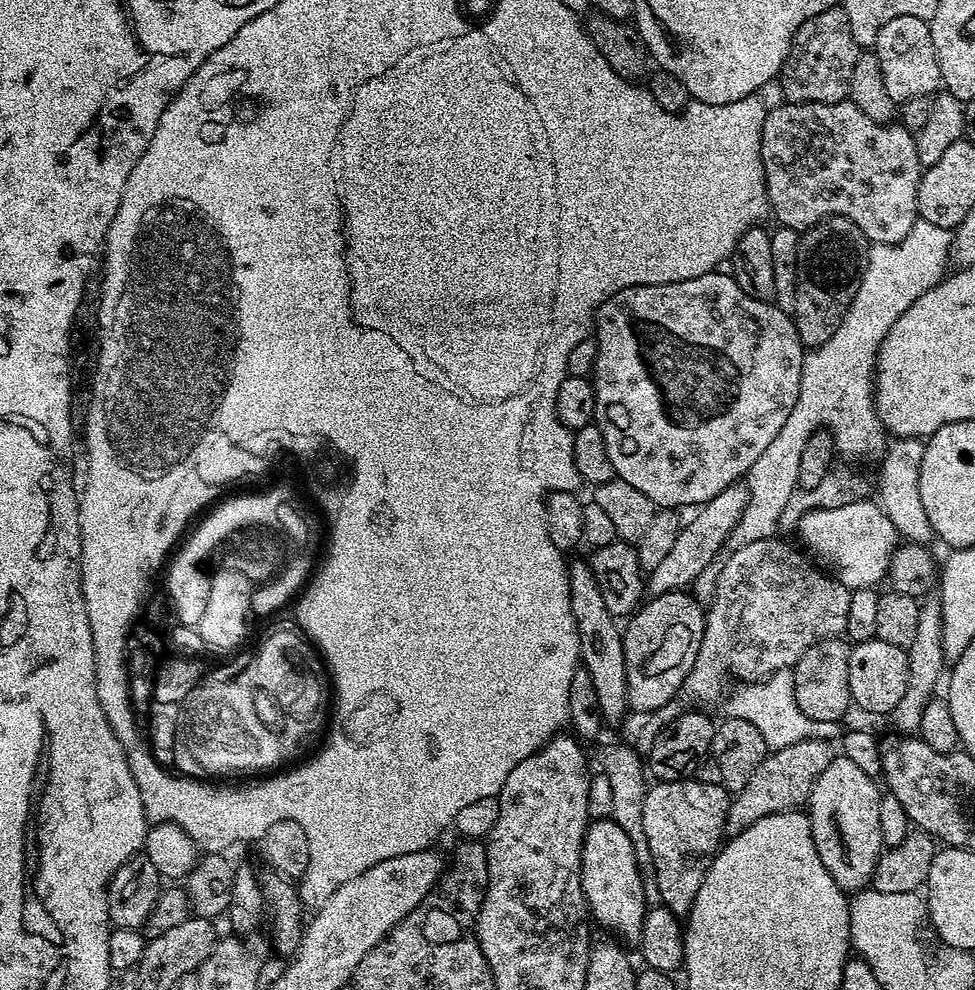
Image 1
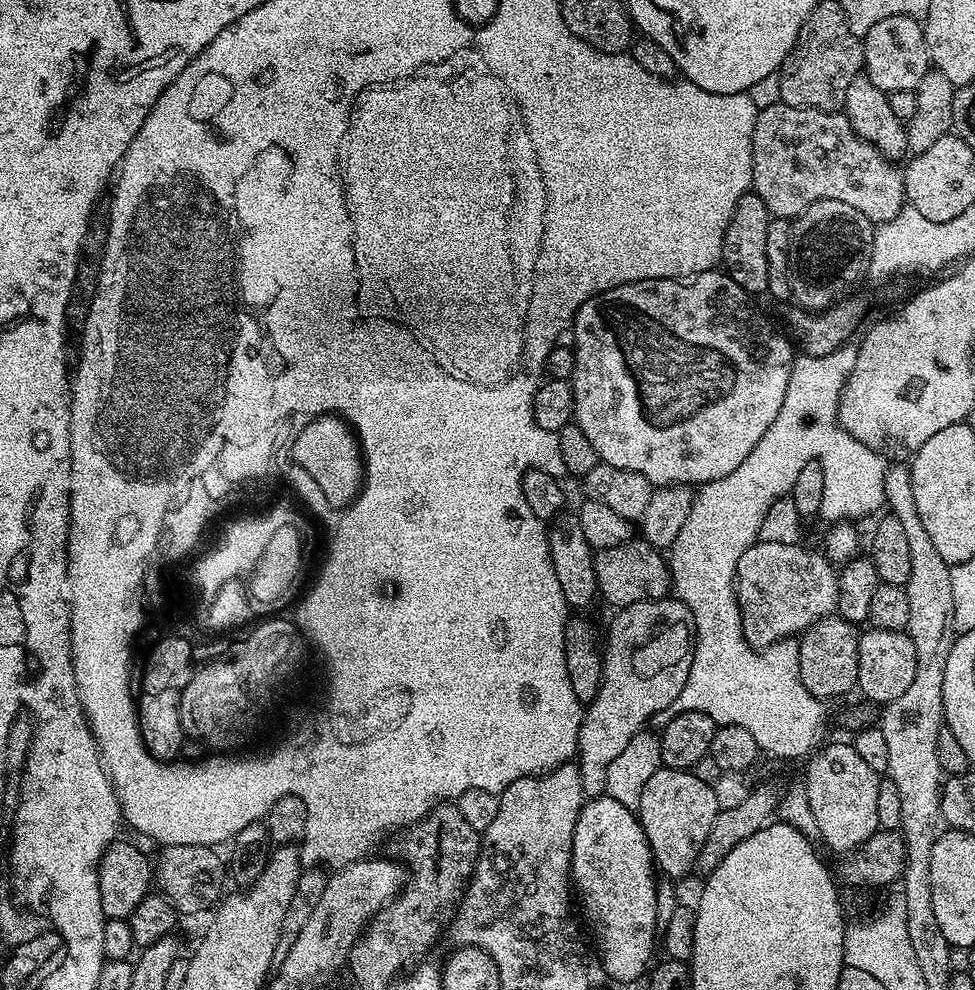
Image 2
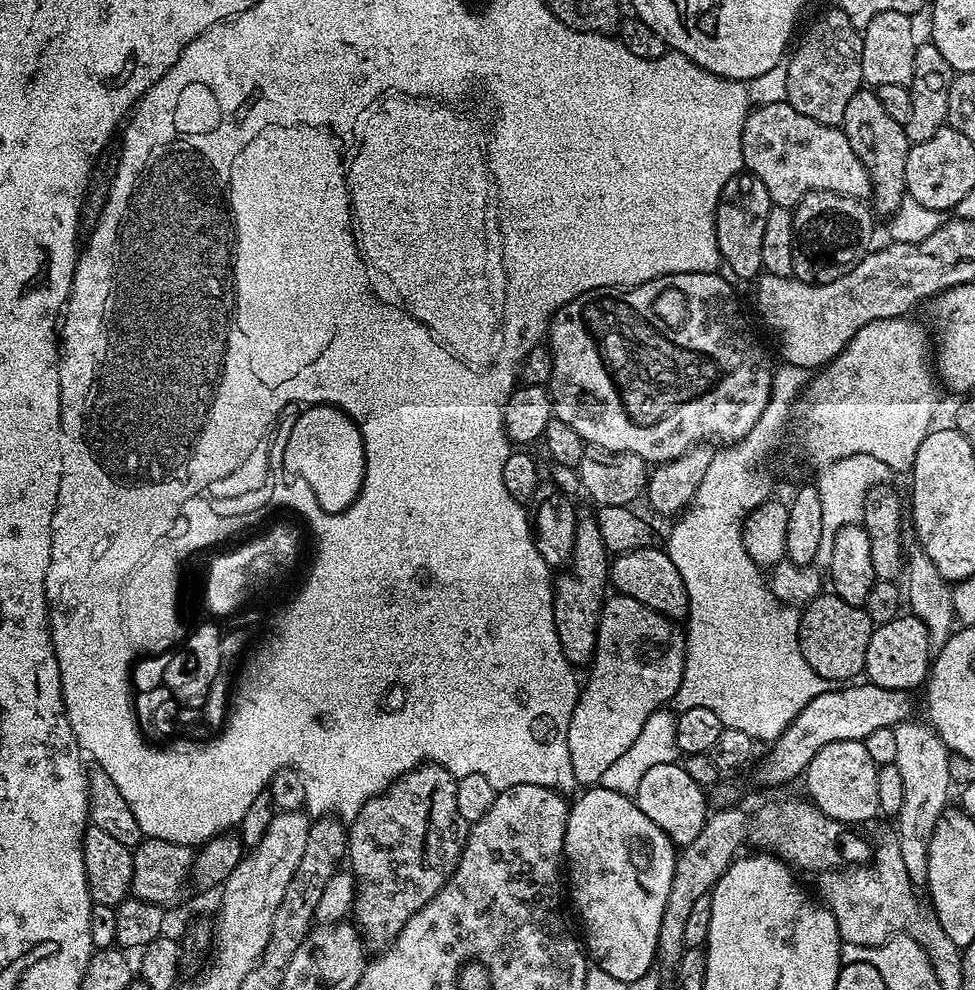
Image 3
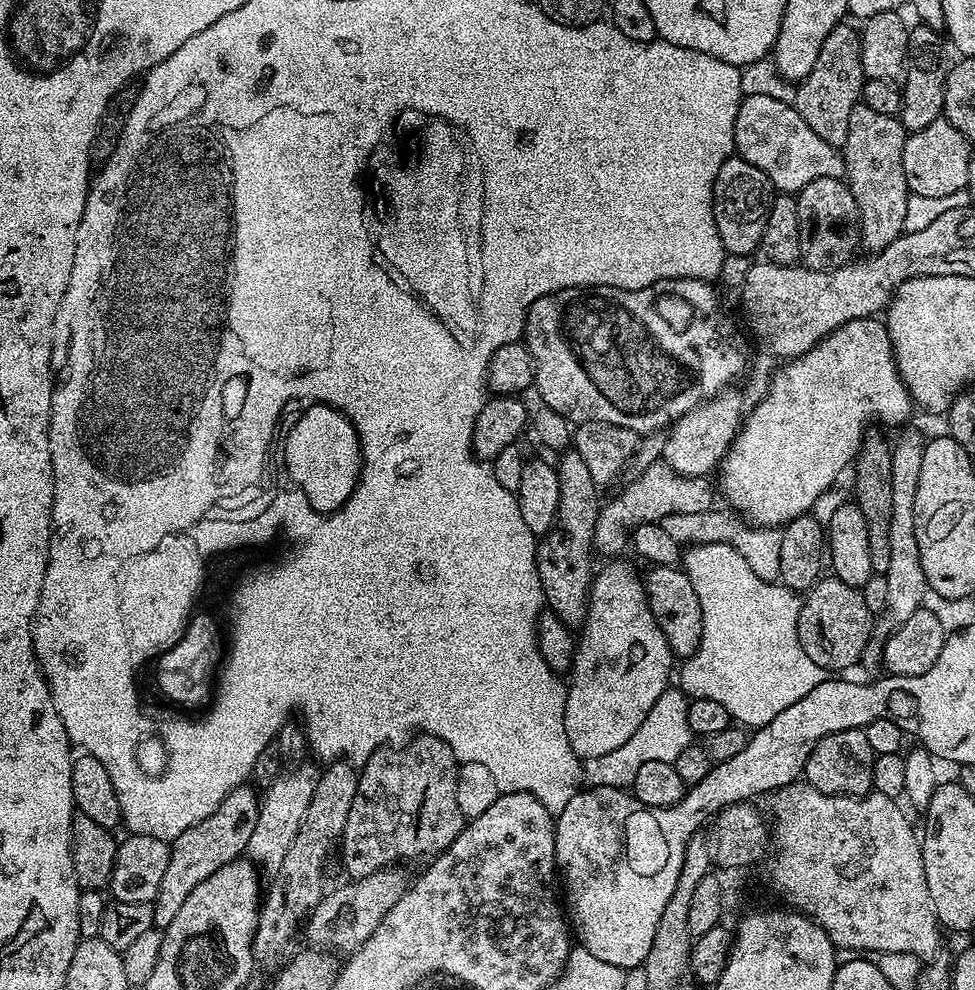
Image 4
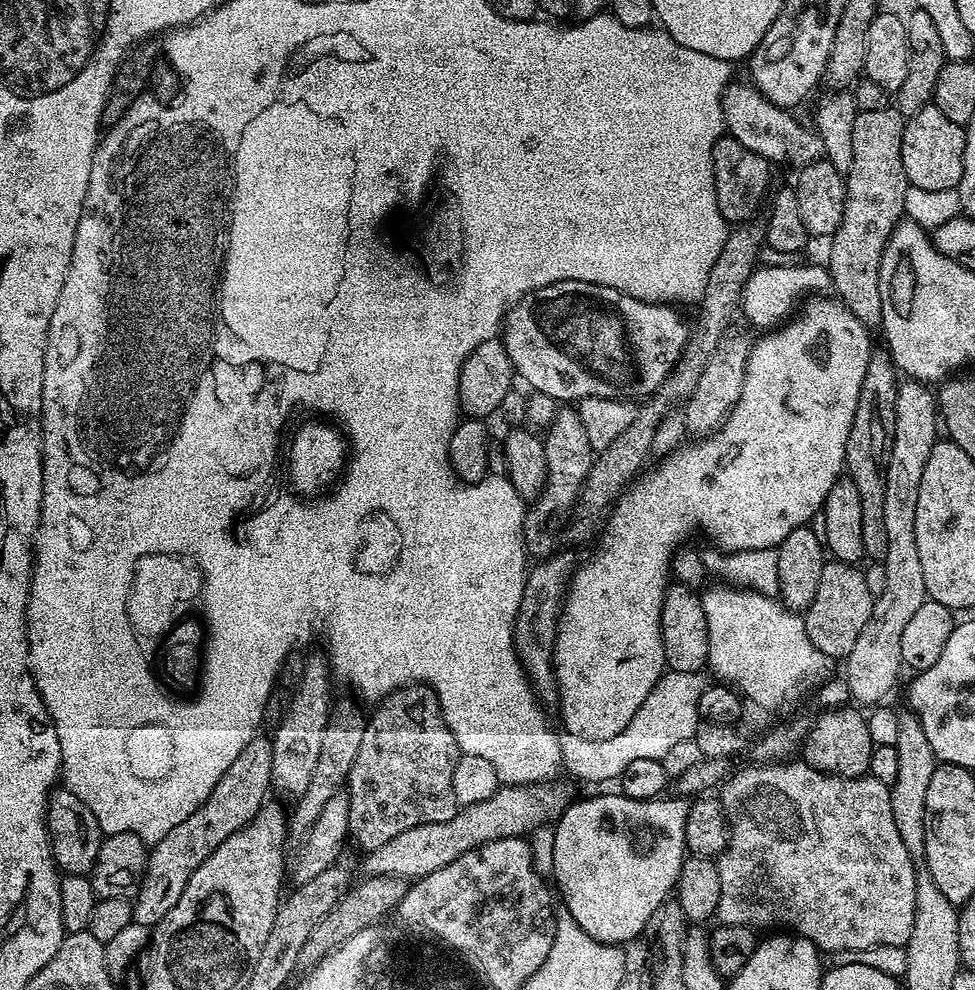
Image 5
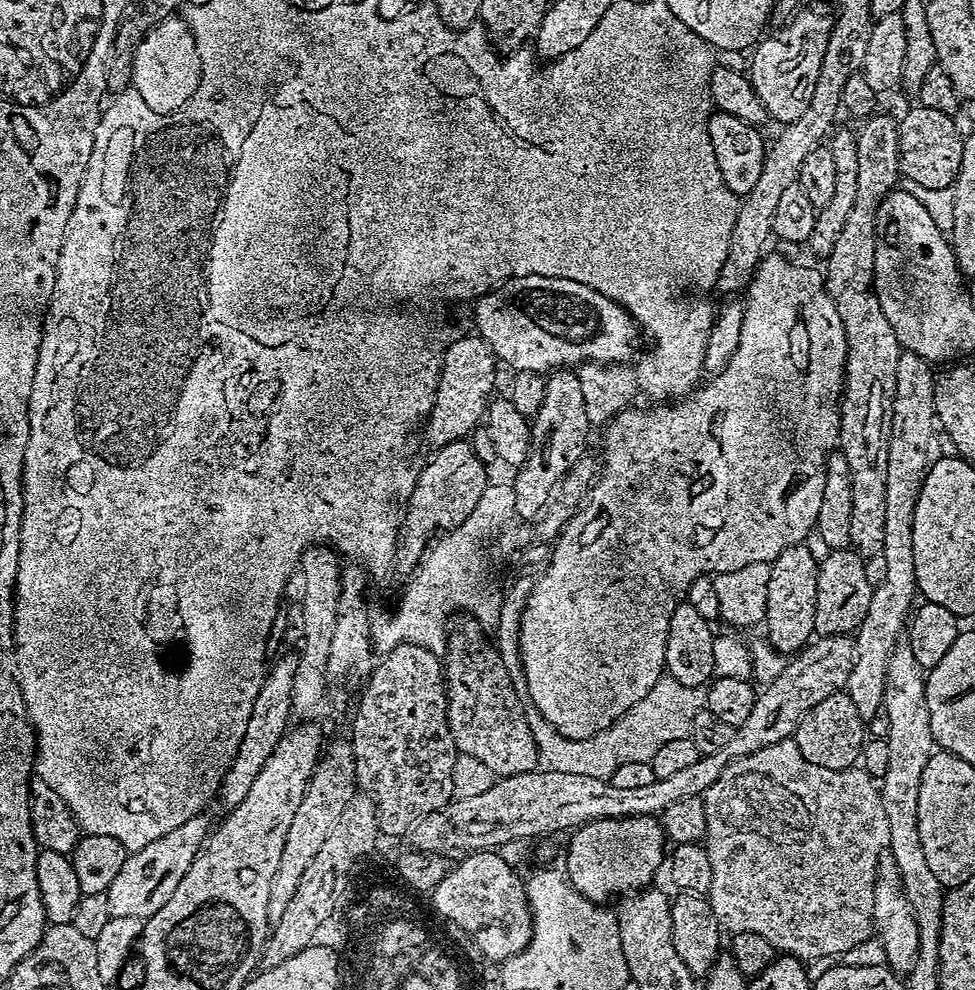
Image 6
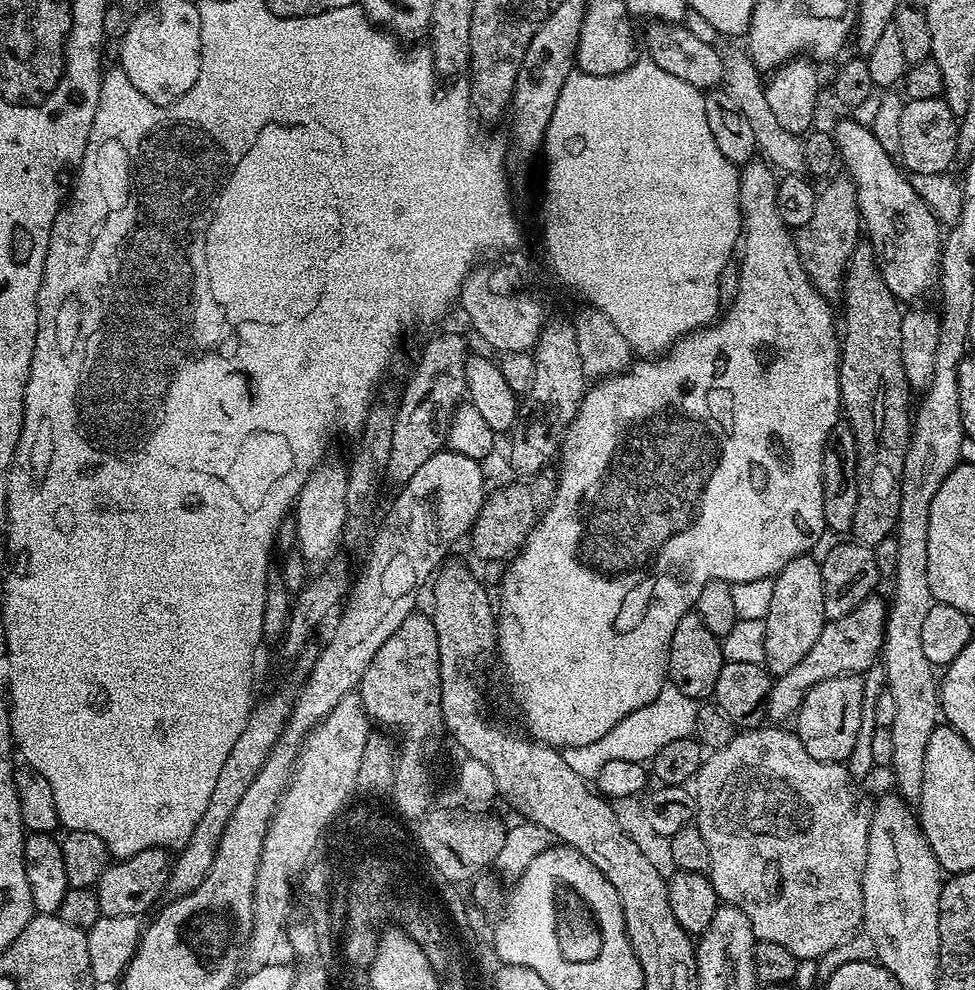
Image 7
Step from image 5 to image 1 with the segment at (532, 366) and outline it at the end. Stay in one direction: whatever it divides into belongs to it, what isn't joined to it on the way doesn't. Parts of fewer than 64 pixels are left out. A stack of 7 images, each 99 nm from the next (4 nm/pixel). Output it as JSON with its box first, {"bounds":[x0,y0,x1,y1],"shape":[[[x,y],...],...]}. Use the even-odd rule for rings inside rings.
{"bounds":[590,270,806,510],"shape":[[[724,270],[707,272],[698,278],[690,278],[682,282],[639,284],[638,286],[630,286],[626,290],[618,290],[618,294],[606,298],[606,302],[602,302],[602,306],[596,312],[594,337],[597,344],[597,356],[590,375],[592,385],[594,386],[594,394],[596,395],[594,423],[598,426],[598,430],[602,430],[602,442],[606,442],[606,454],[610,454],[610,462],[614,466],[616,476],[619,479],[630,482],[630,486],[634,486],[634,490],[642,490],[642,494],[646,494],[646,498],[650,498],[656,504],[657,509],[683,510],[682,508],[686,507],[687,504],[703,506],[715,498],[716,495],[721,494],[731,484],[735,484],[741,478],[747,477],[749,470],[754,466],[754,462],[758,462],[758,458],[762,458],[766,446],[770,446],[770,442],[774,442],[774,437],[778,435],[778,430],[782,430],[782,426],[786,426],[786,418],[790,418],[790,410],[794,410],[794,406],[798,402],[800,383],[802,382],[802,362],[806,355],[806,349],[800,343],[800,335],[796,329],[795,319],[781,308],[777,308],[775,303],[759,300],[758,298],[750,298],[750,294],[746,294],[746,290],[742,290],[742,286],[738,286],[736,279]]]}

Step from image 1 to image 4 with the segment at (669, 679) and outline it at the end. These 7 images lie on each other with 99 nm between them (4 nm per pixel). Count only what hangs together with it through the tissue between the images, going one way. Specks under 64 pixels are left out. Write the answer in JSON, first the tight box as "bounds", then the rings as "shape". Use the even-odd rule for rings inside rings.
{"bounds":[566,562,674,761],"shape":[[[612,562],[608,569],[605,570],[604,573],[597,575],[592,582],[592,590],[588,593],[588,616],[584,619],[584,623],[578,632],[578,647],[575,649],[574,655],[570,661],[570,667],[572,667],[572,680],[570,679],[570,683],[568,684],[568,697],[566,698],[566,738],[570,738],[570,746],[574,750],[574,754],[579,756],[581,761],[589,760],[590,758],[602,758],[602,754],[610,754],[610,750],[618,750],[618,746],[622,746],[623,744],[628,744],[630,742],[630,737],[634,734],[634,730],[638,730],[638,726],[642,726],[642,721],[646,718],[646,714],[650,714],[650,706],[654,706],[654,702],[658,702],[658,698],[661,694],[663,694],[666,689],[670,686],[671,678],[674,676],[674,664],[672,668],[672,663],[674,663],[674,657],[672,655],[672,648],[668,645],[668,639],[666,638],[666,634],[662,634],[662,630],[658,626],[658,622],[654,618],[654,614],[650,610],[650,606],[648,605],[648,599],[646,598],[646,594],[644,593],[644,581],[642,579],[641,573],[636,573],[634,569],[631,568],[628,564],[614,564],[618,562]]]}

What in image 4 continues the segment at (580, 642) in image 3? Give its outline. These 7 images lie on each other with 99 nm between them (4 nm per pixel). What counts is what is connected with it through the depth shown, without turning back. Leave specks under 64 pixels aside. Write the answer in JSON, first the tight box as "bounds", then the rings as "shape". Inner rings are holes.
{"bounds":[536,450,602,630],"shape":[[[568,450],[559,457],[558,514],[551,532],[536,546],[538,578],[542,582],[544,603],[568,629],[576,630],[588,616],[588,593],[592,590],[592,556],[595,523],[602,505],[601,489],[594,482],[582,454]]]}

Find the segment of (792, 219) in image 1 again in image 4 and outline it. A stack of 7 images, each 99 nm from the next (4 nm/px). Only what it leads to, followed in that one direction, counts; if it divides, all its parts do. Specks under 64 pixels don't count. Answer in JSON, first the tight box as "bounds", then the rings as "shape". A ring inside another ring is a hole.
{"bounds":[734,95,845,194],"shape":[[[765,95],[744,96],[738,106],[738,118],[734,122],[735,155],[740,156],[750,166],[758,166],[766,178],[770,178],[773,189],[780,194],[795,194],[802,191],[814,178],[841,178],[845,175],[844,158],[841,149],[825,142],[806,126],[802,114],[791,103],[779,101]]]}

